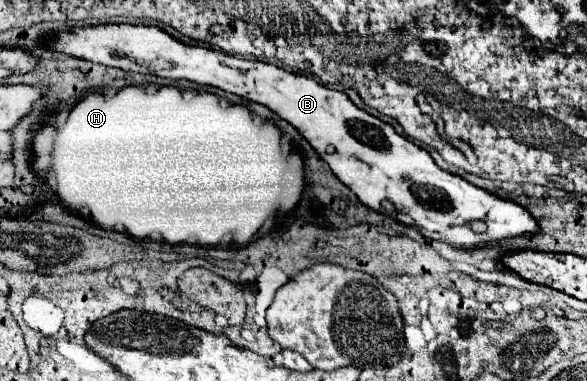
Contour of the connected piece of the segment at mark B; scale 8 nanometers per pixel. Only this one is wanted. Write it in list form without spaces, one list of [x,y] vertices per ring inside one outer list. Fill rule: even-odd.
[[[99,24],[99,26],[71,28],[71,30],[65,30],[65,32],[45,34],[41,38],[41,44],[47,46],[49,50],[59,50],[59,52],[65,52],[65,54],[69,54],[73,58],[79,58],[79,60],[91,60],[91,62],[99,62],[99,64],[105,64],[105,66],[115,66],[115,68],[129,70],[129,72],[139,72],[139,74],[155,74],[155,76],[161,76],[161,78],[183,78],[183,80],[191,80],[191,82],[197,82],[197,84],[215,86],[215,88],[221,88],[225,92],[231,92],[231,94],[237,94],[241,98],[247,98],[247,100],[253,100],[253,102],[259,102],[259,104],[267,106],[271,112],[275,112],[279,118],[283,118],[285,122],[289,122],[293,128],[299,130],[299,134],[313,146],[313,150],[329,164],[331,172],[349,190],[353,190],[365,206],[387,214],[387,210],[383,208],[383,202],[391,202],[393,208],[395,208],[393,216],[395,214],[411,216],[413,228],[419,230],[425,238],[443,240],[443,242],[463,246],[463,248],[475,248],[475,246],[481,246],[481,244],[491,242],[491,240],[503,240],[503,238],[513,238],[513,236],[539,232],[539,226],[535,224],[533,216],[527,210],[523,210],[523,206],[519,206],[511,200],[497,198],[497,196],[489,194],[487,190],[469,184],[461,176],[455,176],[455,174],[449,174],[449,172],[441,170],[433,162],[429,152],[425,152],[423,148],[419,148],[411,140],[397,134],[391,124],[387,124],[387,122],[367,114],[365,110],[357,108],[347,98],[345,92],[329,90],[329,88],[317,84],[315,80],[311,80],[307,76],[287,72],[287,70],[283,70],[279,66],[273,66],[273,64],[267,64],[267,62],[243,60],[243,58],[237,58],[237,56],[231,56],[231,54],[225,54],[225,52],[217,52],[213,48],[183,44],[183,42],[175,40],[173,36],[169,36],[167,32],[163,32],[157,26]],[[477,222],[485,224],[485,228],[481,232],[471,228],[471,224],[477,224]]]

